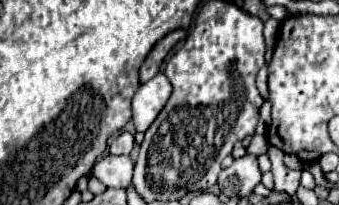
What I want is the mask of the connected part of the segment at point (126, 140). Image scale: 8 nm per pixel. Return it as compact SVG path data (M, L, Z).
M122 132L120 136L116 136L112 142L110 142L110 154L130 154L132 152L132 146L134 146L134 136L130 132Z

